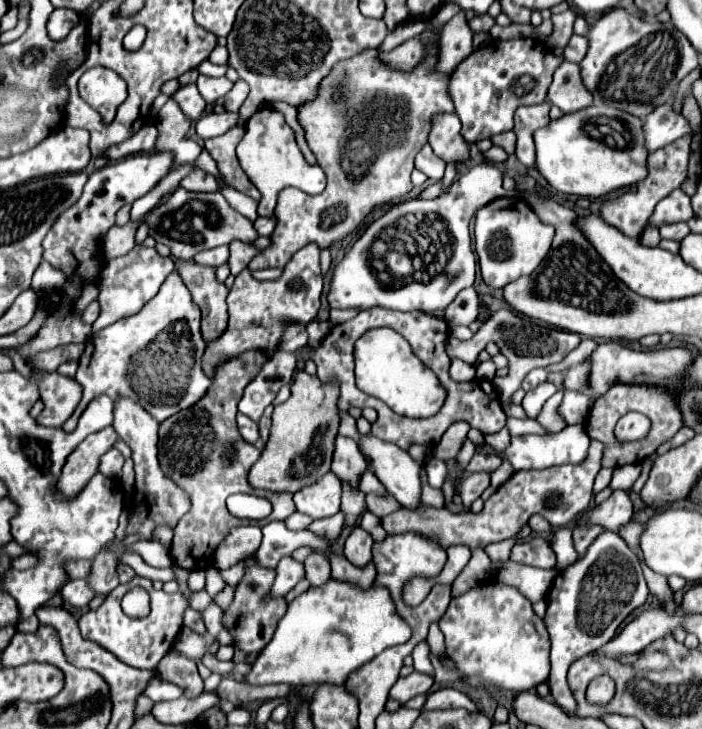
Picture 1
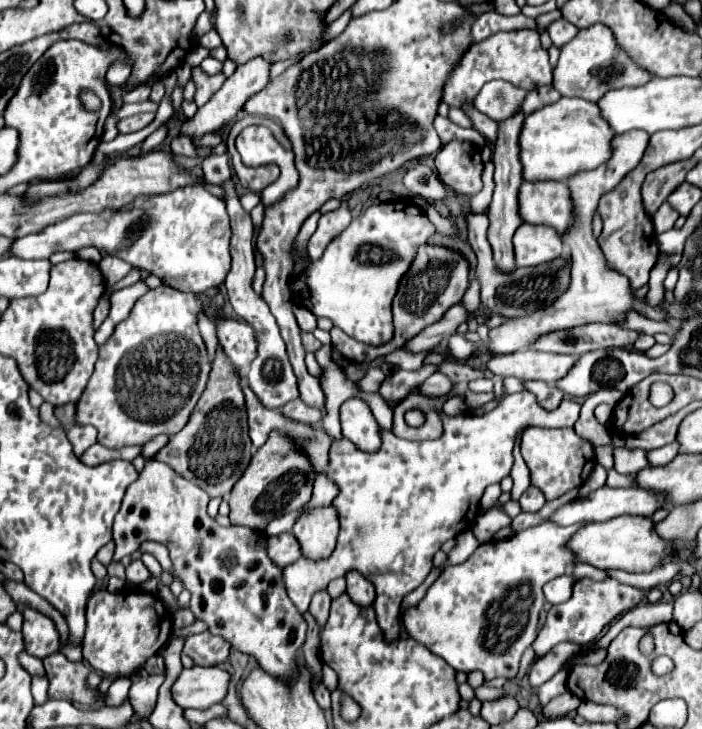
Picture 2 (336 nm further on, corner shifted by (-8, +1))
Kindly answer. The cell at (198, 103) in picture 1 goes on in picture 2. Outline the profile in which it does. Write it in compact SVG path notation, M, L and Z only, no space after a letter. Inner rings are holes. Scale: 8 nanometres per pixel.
M195 66L193 72L191 72L191 80L195 82L195 104L203 106L221 88L221 84L225 82L225 76L223 76L223 72L215 74L215 76L209 76L199 66Z

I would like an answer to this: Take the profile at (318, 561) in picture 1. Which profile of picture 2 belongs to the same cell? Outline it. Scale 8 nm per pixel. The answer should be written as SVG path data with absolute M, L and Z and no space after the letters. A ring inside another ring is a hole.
M317 592L311 600L311 606L309 606L309 612L313 614L313 618L317 620L319 628L325 626L327 622L327 616L329 616L329 606L331 606L331 598L327 592Z

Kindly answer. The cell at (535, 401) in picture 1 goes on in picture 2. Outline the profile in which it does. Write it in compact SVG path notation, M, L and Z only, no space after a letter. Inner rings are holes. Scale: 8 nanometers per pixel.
M519 392L511 394L505 400L497 404L491 412L483 416L475 416L469 412L447 416L443 410L439 410L441 422L443 422L443 436L437 440L427 442L411 442L401 440L393 436L393 432L387 432L381 428L381 446L377 452L361 452L351 440L341 438L333 440L333 446L329 450L329 466L327 466L327 478L333 480L339 488L339 494L333 500L333 508L337 510L337 516L341 520L339 536L337 536L337 548L329 560L305 560L299 558L297 562L283 568L283 584L287 590L287 596L293 600L295 608L299 612L307 612L309 602L315 592L321 592L327 588L327 584L335 578L345 576L351 570L357 570L363 574L369 582L375 586L376 598L372 604L376 619L385 632L385 638L397 640L399 638L399 608L403 598L415 590L431 572L433 568L433 554L441 548L441 544L449 538L455 538L459 532L469 530L473 526L473 520L479 514L479 500L489 484L501 482L505 476L509 476L513 466L513 444L515 434L525 426L557 426L557 428L573 428L579 418L579 404L573 400L563 400L561 406L553 412L545 412L535 400L531 392Z

